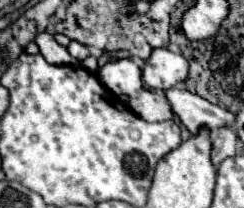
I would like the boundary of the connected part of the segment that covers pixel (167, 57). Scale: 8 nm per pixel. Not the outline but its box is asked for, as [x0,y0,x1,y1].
[143,49,189,89]

